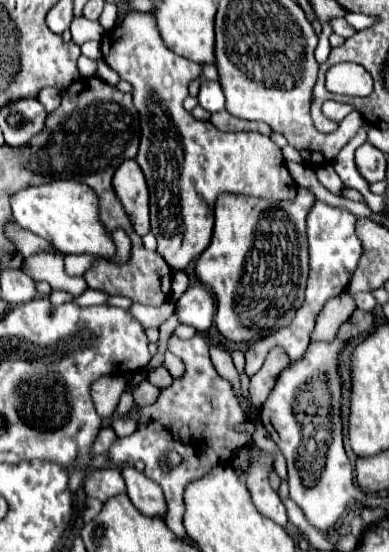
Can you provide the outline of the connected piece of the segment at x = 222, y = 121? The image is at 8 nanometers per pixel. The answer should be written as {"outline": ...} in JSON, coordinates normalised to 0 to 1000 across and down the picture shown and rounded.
{"outline":[[[566,201],[566,205],[550,205],[540,223],[550,230],[560,230],[566,237],[663,237],[674,245],[694,245],[699,234],[684,226],[684,223],[668,223],[668,219],[622,219],[622,216],[602,216],[586,201]]]}

